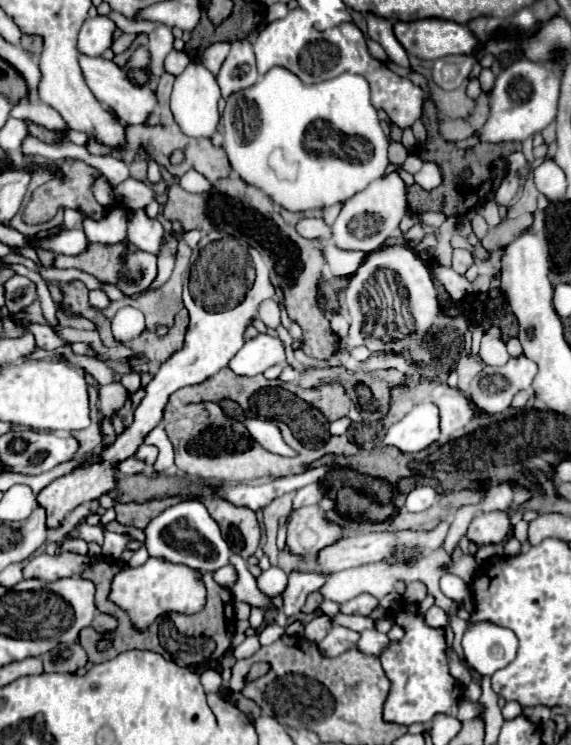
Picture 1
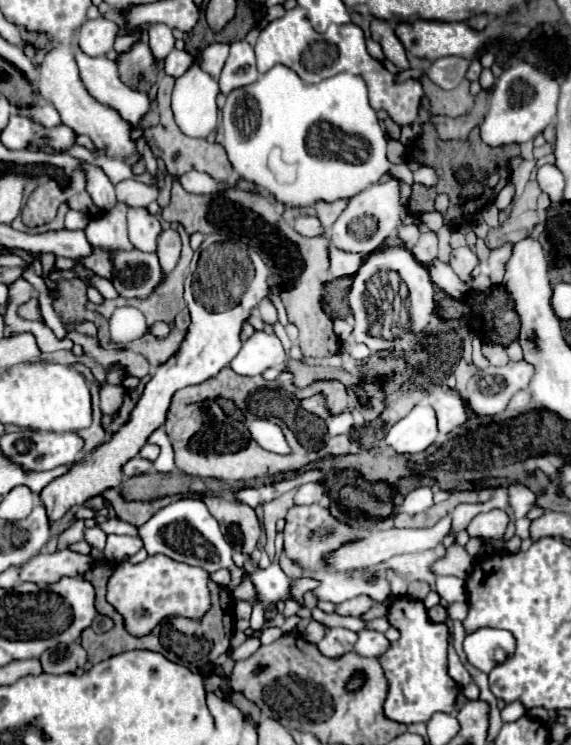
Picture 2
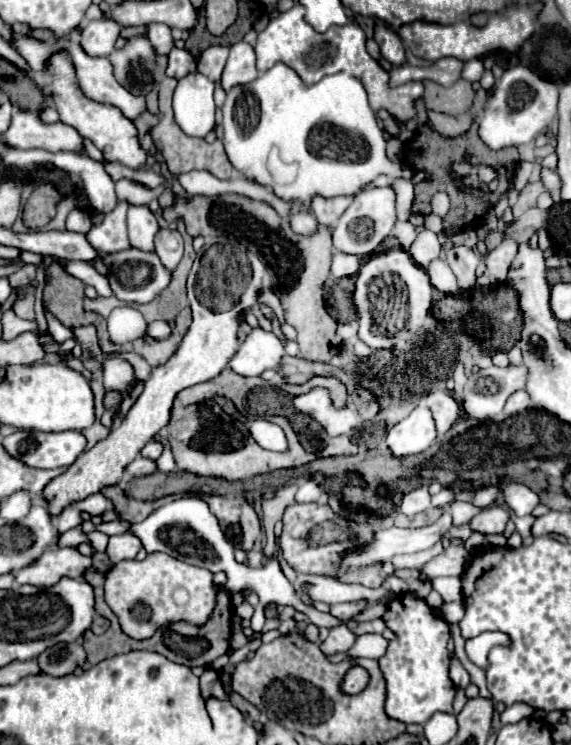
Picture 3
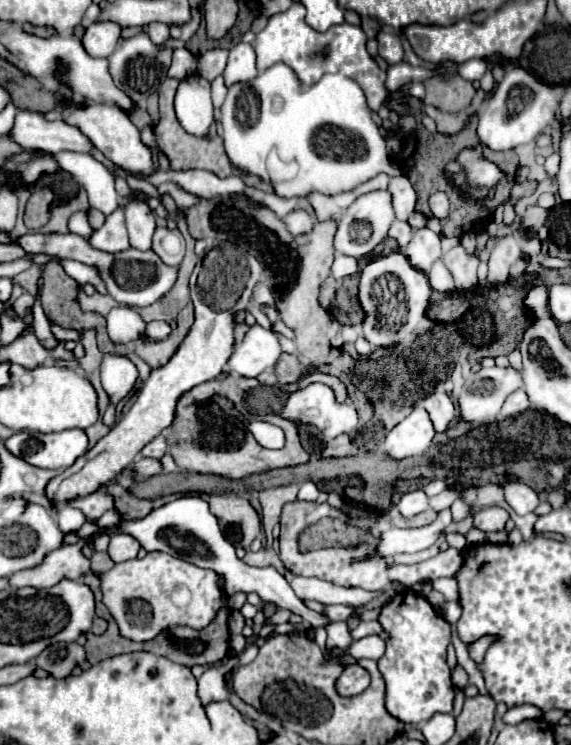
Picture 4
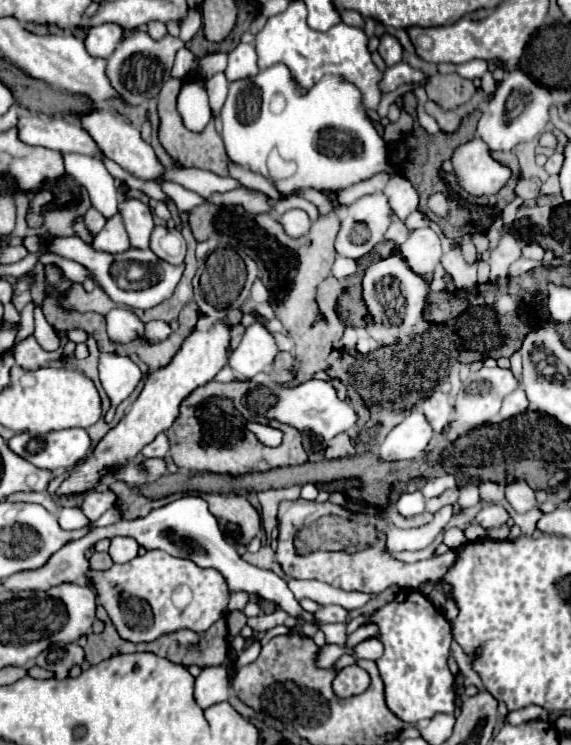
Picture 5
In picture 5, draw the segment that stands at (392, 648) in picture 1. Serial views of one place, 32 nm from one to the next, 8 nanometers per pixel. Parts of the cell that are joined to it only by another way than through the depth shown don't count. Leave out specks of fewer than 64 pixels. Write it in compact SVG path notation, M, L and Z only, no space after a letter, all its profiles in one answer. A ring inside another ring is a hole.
M400 590L392 602L376 610L370 618L372 624L378 628L378 640L384 644L384 654L376 660L380 676L384 680L386 688L386 704L388 708L404 722L416 724L420 720L432 718L436 714L452 714L454 712L454 676L448 668L448 652L450 652L450 642L452 642L452 632L450 632L450 622L444 618L442 610L436 608L426 594L418 590Z

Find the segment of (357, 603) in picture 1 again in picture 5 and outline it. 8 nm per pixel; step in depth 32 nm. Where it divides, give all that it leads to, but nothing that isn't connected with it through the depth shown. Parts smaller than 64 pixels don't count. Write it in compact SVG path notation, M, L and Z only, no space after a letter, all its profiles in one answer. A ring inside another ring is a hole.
M322 606L318 612L314 612L314 624L322 626L322 624L328 624L328 622L344 622L346 616L348 616L348 612L344 612L344 608Z

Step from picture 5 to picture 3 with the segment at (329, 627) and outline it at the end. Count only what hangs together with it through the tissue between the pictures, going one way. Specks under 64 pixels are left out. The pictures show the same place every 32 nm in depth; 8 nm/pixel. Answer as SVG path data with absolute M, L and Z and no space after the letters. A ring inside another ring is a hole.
M342 622L342 624L330 628L328 638L320 644L320 648L322 648L322 652L324 652L326 656L332 656L332 654L344 654L344 652L350 650L350 646L354 644L354 640L356 640L356 638L354 638L352 630Z

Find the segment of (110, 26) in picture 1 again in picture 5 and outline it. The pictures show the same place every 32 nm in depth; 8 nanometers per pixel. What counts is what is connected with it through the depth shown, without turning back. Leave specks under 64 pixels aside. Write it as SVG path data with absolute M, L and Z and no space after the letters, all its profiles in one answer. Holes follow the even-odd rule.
M100 24L88 30L88 36L84 42L92 56L108 58L118 46L118 42L122 40L122 36L124 36L124 30L118 24Z

